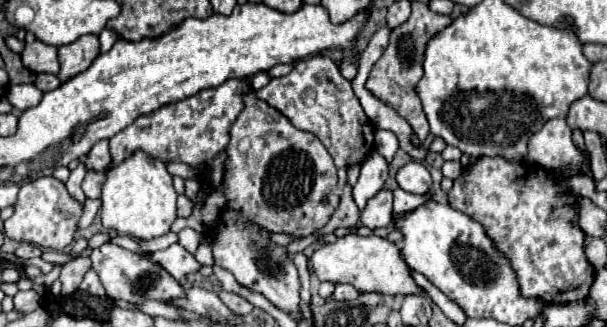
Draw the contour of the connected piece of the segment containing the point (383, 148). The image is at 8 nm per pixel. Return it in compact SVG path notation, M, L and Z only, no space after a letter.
M375 129L375 147L377 151L387 159L391 161L395 151L399 149L399 141L395 137L393 131L385 131L385 129Z

